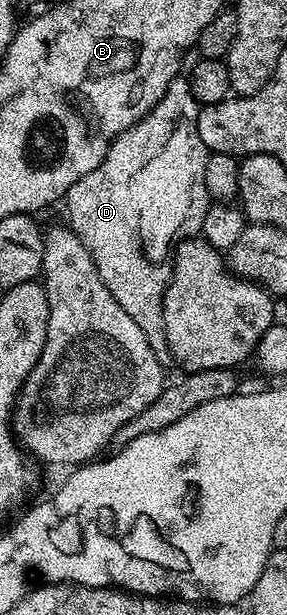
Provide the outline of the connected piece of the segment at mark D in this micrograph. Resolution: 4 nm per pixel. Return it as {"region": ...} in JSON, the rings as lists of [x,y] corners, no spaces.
{"region":[[[178,78],[173,80],[169,83],[167,94],[163,94],[161,101],[139,123],[114,138],[113,145],[107,150],[103,162],[99,162],[99,166],[95,166],[95,170],[91,170],[91,174],[83,174],[83,178],[79,178],[79,182],[75,182],[75,186],[71,186],[69,193],[63,197],[65,212],[69,215],[68,227],[72,228],[74,234],[81,239],[83,246],[87,246],[87,250],[95,262],[95,270],[99,270],[99,278],[103,278],[107,290],[111,290],[111,298],[115,298],[115,302],[119,302],[119,306],[123,306],[123,310],[127,310],[127,314],[134,320],[135,326],[139,326],[139,330],[143,330],[155,358],[163,366],[168,365],[171,360],[169,344],[165,340],[165,327],[163,326],[163,298],[173,273],[173,257],[169,254],[169,240],[173,240],[173,232],[177,232],[177,224],[189,224],[189,228],[195,228],[200,233],[203,218],[211,203],[209,191],[205,185],[205,167],[211,153],[209,149],[203,146],[203,138],[199,138],[199,130],[197,129],[198,107],[197,99],[194,98],[189,89],[188,79]]]}

